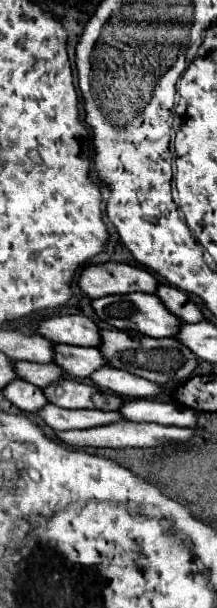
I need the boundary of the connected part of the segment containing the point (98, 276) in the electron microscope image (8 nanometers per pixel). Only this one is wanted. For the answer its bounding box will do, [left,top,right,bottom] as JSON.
[79,262,157,298]

